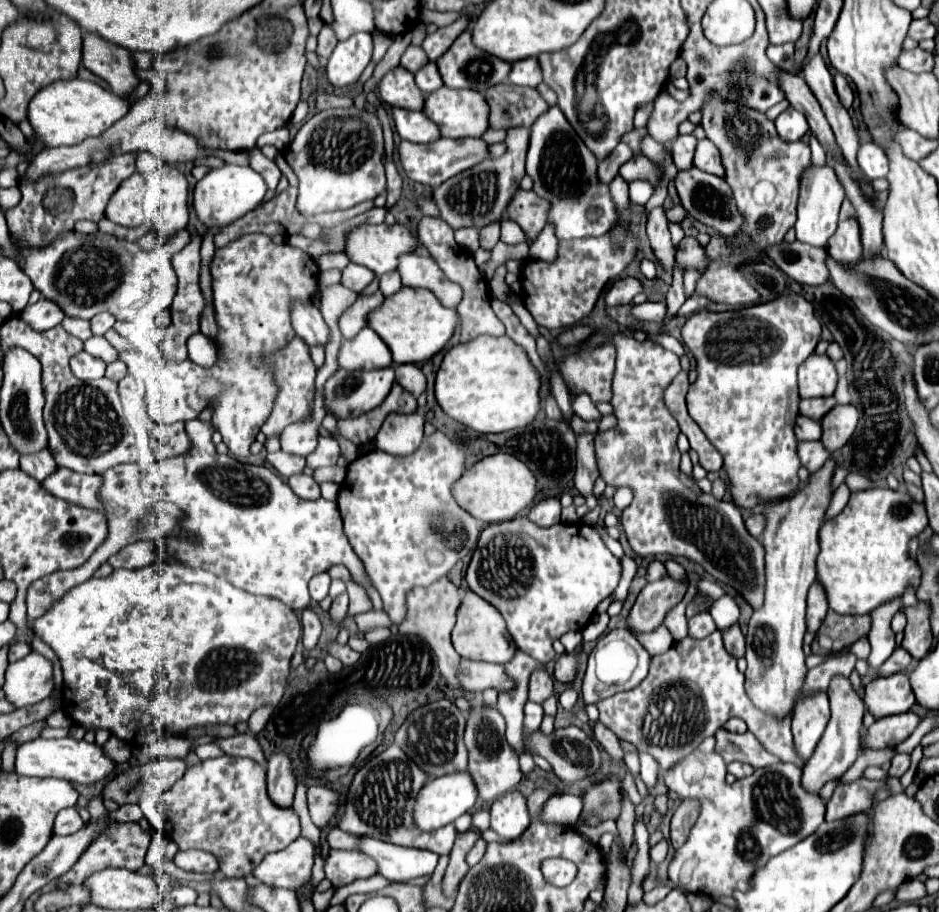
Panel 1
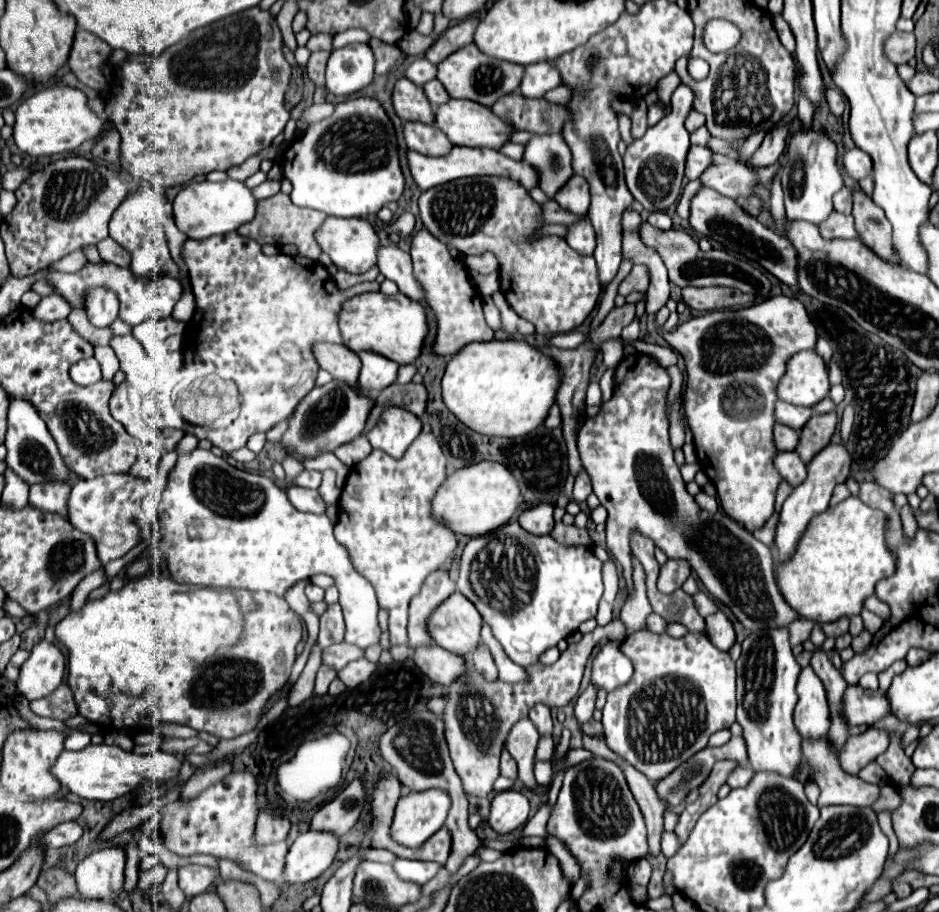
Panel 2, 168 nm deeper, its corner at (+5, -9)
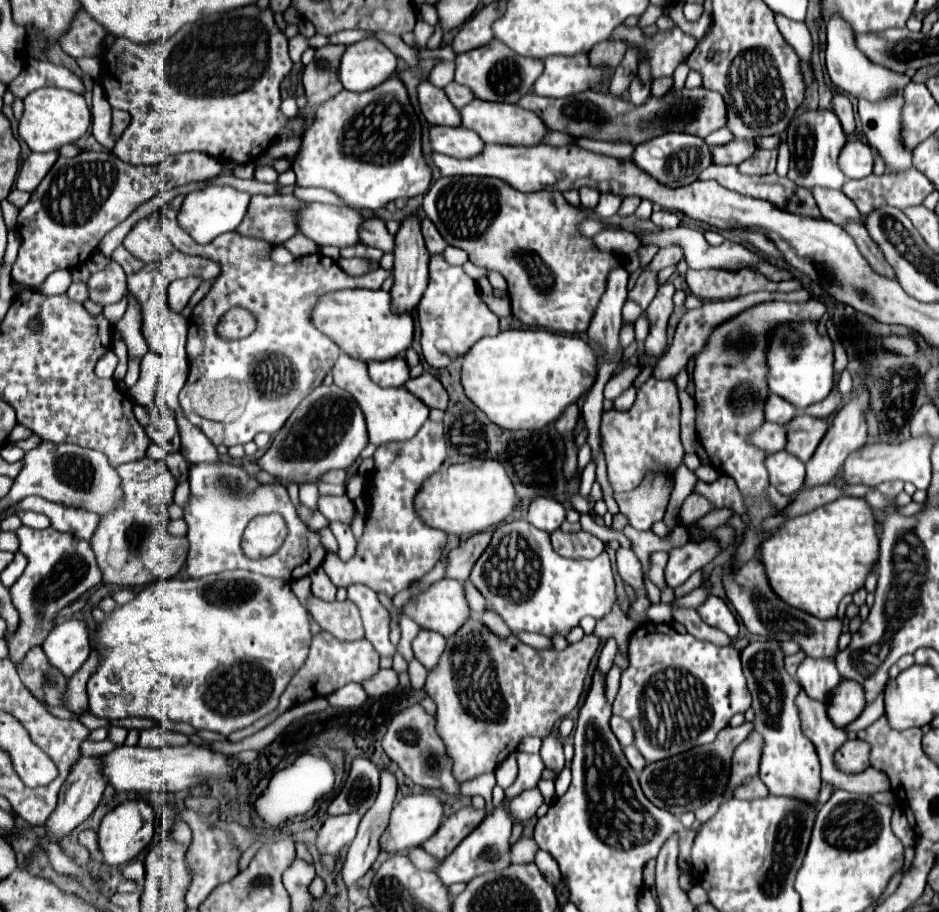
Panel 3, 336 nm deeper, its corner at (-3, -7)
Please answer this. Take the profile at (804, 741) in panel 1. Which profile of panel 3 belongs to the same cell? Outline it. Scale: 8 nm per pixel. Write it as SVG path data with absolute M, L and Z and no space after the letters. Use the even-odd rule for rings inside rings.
M804 657L798 665L796 679L804 687L804 691L818 701L828 701L830 691L838 685L840 675L836 671L832 657Z

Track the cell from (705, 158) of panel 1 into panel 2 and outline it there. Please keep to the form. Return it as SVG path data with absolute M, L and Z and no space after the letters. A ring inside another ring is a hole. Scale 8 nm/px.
M712 155L710 167L700 175L702 183L726 197L740 197L740 195L760 195L764 201L770 199L770 191L756 187L754 173L734 155Z

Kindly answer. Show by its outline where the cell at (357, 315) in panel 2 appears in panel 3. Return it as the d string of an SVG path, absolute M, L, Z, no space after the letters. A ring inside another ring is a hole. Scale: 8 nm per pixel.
M344 289L324 293L312 309L312 323L352 359L362 359L366 363L404 355L404 351L412 345L414 333L412 315L392 313L390 295L382 289Z

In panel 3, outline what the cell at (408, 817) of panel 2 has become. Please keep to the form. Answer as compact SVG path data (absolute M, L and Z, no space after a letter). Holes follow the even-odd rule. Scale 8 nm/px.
M428 793L408 795L394 805L388 829L380 837L380 851L400 853L418 847L434 835L444 809L438 797Z

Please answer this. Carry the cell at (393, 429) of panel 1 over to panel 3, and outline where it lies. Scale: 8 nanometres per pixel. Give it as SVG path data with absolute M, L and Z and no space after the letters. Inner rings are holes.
M342 353L332 367L332 375L334 375L334 385L348 391L360 405L364 419L366 419L368 441L376 447L382 443L388 443L388 441L404 441L404 439L412 437L412 433L416 433L420 429L420 425L428 419L430 409L418 397L408 393L408 389L404 389L404 387L382 389L380 385L372 383L364 361L356 361L356 359L348 357L346 353Z

